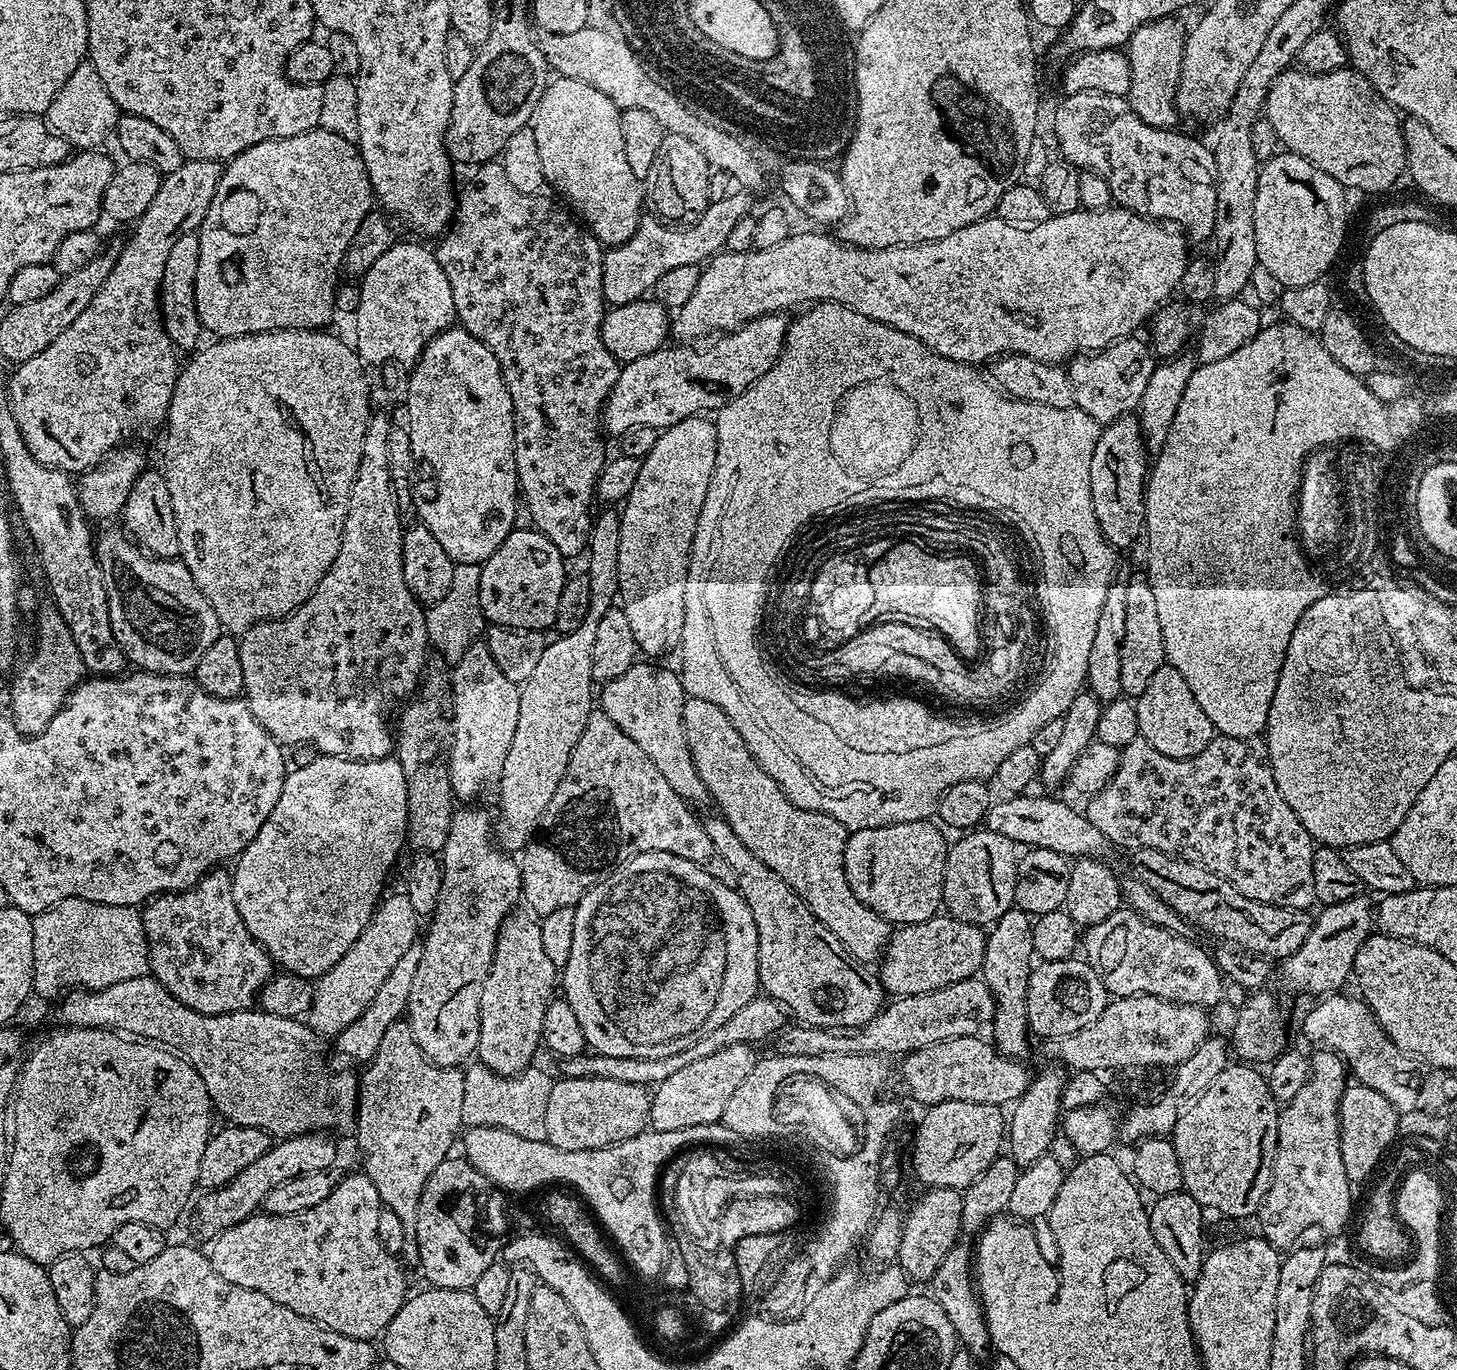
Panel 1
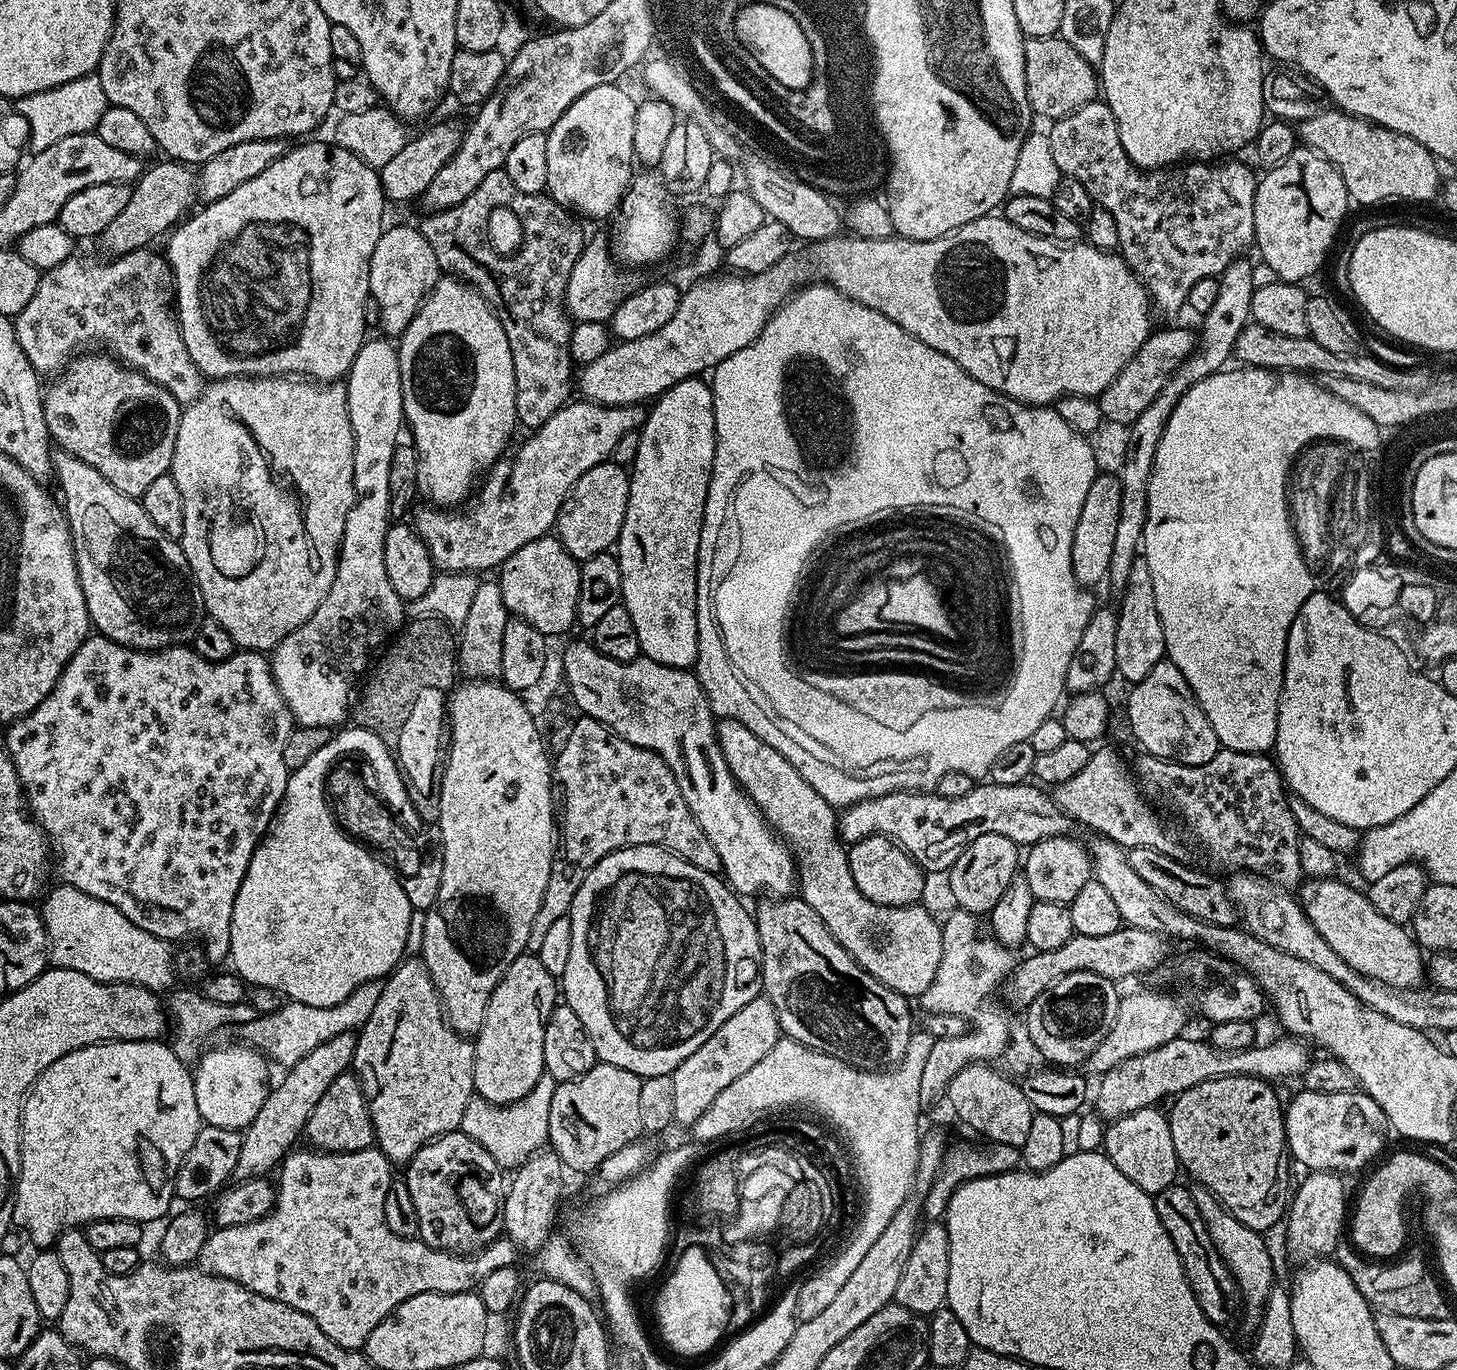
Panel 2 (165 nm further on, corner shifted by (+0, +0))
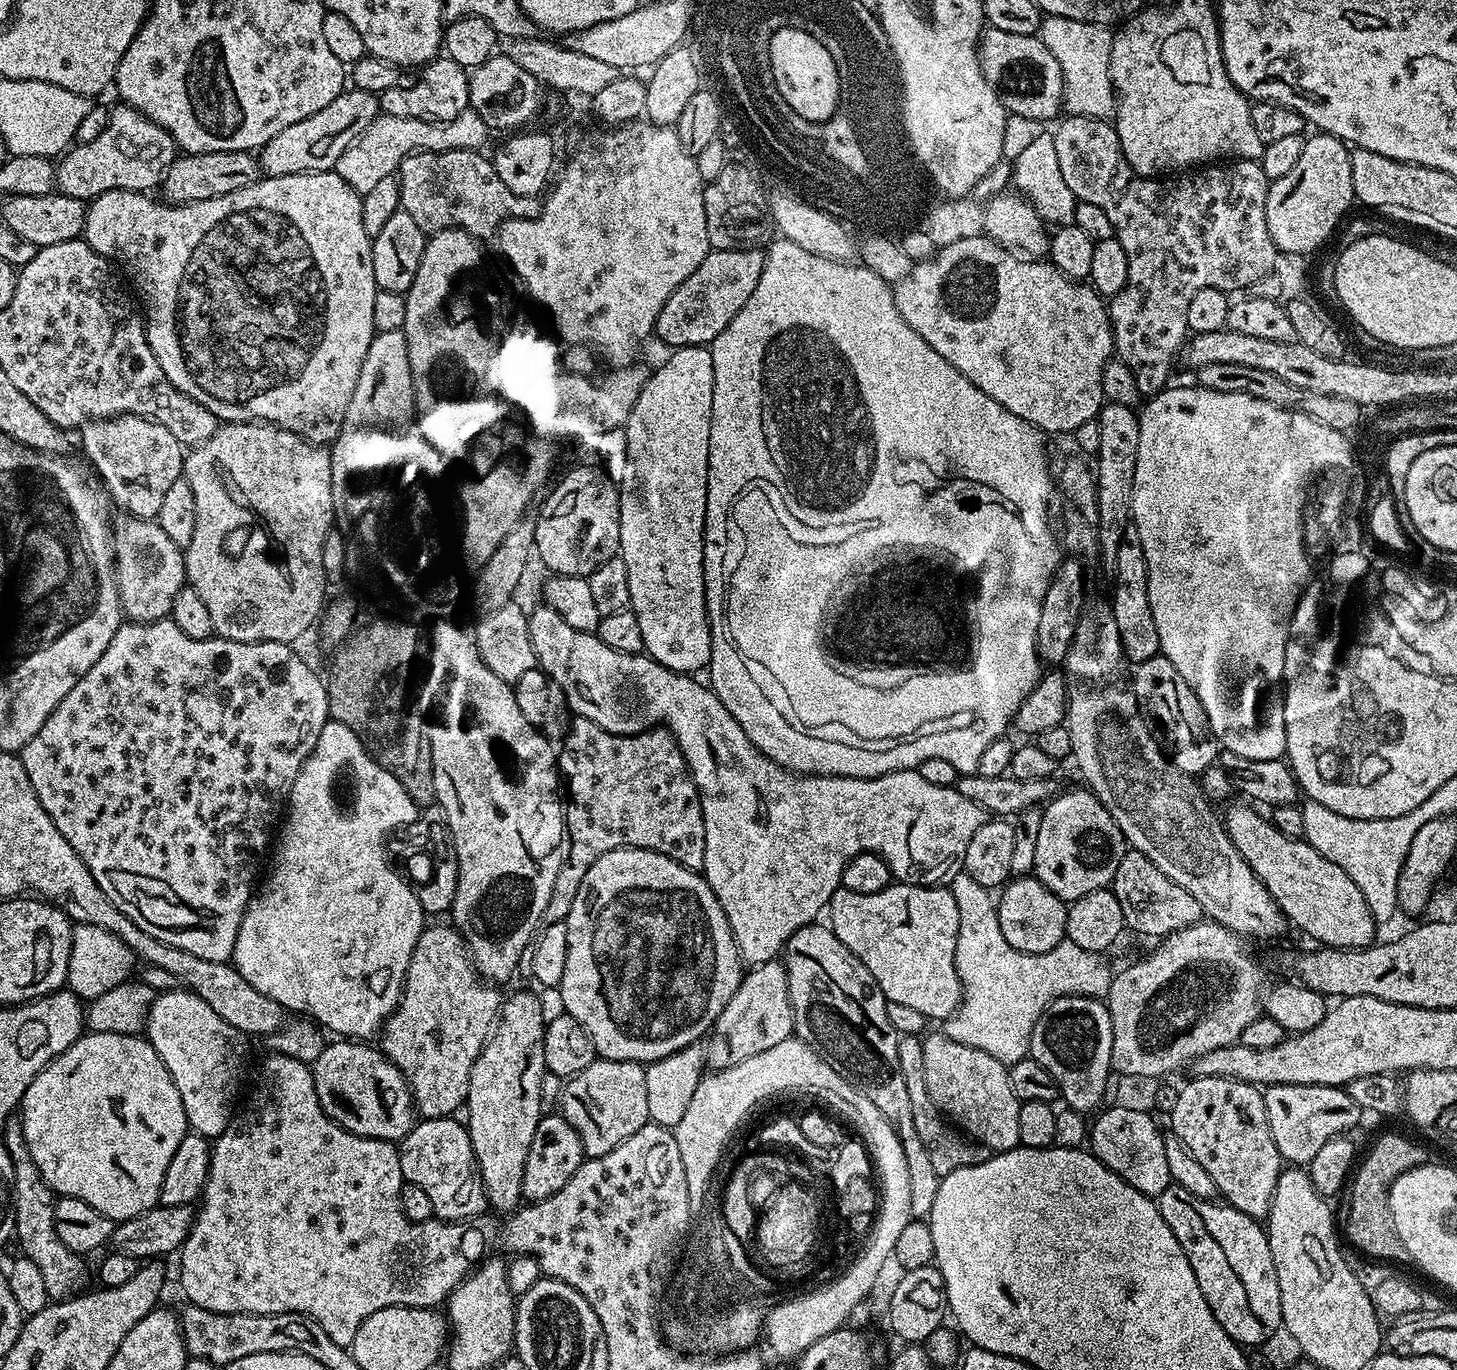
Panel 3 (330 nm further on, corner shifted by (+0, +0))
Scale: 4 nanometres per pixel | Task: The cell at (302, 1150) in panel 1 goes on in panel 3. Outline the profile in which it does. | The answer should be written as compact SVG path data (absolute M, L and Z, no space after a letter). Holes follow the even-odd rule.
M336 1038L325 1043L322 1054L311 1061L314 1090L318 1090L318 1102L322 1110L338 1126L342 1126L350 1134L358 1134L364 1138L390 1140L399 1142L406 1134L410 1134L412 1125L417 1123L418 1116L414 1111L412 1092L408 1088L408 1080L394 1062L390 1062L379 1047L361 1042L356 1038Z

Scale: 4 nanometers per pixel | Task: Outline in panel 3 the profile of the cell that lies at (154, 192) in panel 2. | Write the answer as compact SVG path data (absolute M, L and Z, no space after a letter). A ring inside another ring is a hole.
M190 152L177 155L162 181L163 199L169 204L193 204L242 190L261 179L259 159L252 152Z

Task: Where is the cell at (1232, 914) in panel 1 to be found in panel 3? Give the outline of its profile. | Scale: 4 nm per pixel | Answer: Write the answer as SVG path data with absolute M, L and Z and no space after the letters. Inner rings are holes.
M1135 850L1125 851L1122 862L1118 862L1110 890L1118 898L1118 906L1122 906L1125 925L1144 936L1163 938L1191 924L1201 923L1204 916L1202 906L1198 906L1198 898L1194 898L1190 890L1182 890L1182 886L1166 878L1166 874L1146 858L1146 854Z

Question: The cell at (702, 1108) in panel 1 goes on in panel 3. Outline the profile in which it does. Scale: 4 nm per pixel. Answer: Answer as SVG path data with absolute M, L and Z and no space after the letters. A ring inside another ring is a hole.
M774 959L745 971L738 990L734 990L734 998L726 1002L722 1014L718 1014L710 1029L703 1045L704 1059L712 1070L738 1066L738 1062L746 1062L746 1058L754 1058L754 1054L762 1054L762 1050L770 1050L778 1046L778 1042L786 1042L793 1036L788 975L783 963Z

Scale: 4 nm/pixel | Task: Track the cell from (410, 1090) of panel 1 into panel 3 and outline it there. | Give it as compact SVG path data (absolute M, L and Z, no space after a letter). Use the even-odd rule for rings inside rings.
M440 922L429 923L418 938L418 946L414 946L414 954L410 954L410 966L404 979L404 993L378 1036L380 1051L390 1062L394 1062L394 1066L398 1066L398 1070L404 1072L408 1088L412 1092L415 1111L425 1120L451 1116L458 1106L466 1103L470 1070L480 1057L485 1040L492 1035L502 1007L502 995L500 996L496 989L499 987L482 982L459 932L451 923L436 923Z

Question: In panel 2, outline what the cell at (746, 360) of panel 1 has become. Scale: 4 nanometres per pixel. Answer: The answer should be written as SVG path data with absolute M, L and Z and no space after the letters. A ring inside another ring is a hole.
M583 398L573 399L559 408L521 442L512 464L508 458L501 458L488 469L474 499L467 506L448 511L439 506L415 509L417 512L414 527L424 545L428 547L432 563L440 572L481 574L480 572L487 568L499 569L500 565L506 562L506 558L510 558L514 550L522 550L526 542L534 542L549 535L555 529L558 510L570 494L574 482L578 482L578 478L582 478L586 470L594 470L594 466L605 463L611 457L614 445L625 434L637 431L644 423L645 415L645 409L634 404L609 408L606 404L596 404L593 400Z

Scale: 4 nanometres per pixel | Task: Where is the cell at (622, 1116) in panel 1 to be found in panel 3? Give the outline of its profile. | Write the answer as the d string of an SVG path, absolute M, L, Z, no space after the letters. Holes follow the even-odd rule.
M598 1058L563 1085L558 1108L566 1122L574 1126L585 1157L601 1156L614 1150L614 1146L626 1142L630 1134L649 1123L644 1069L645 1065L633 1060Z

